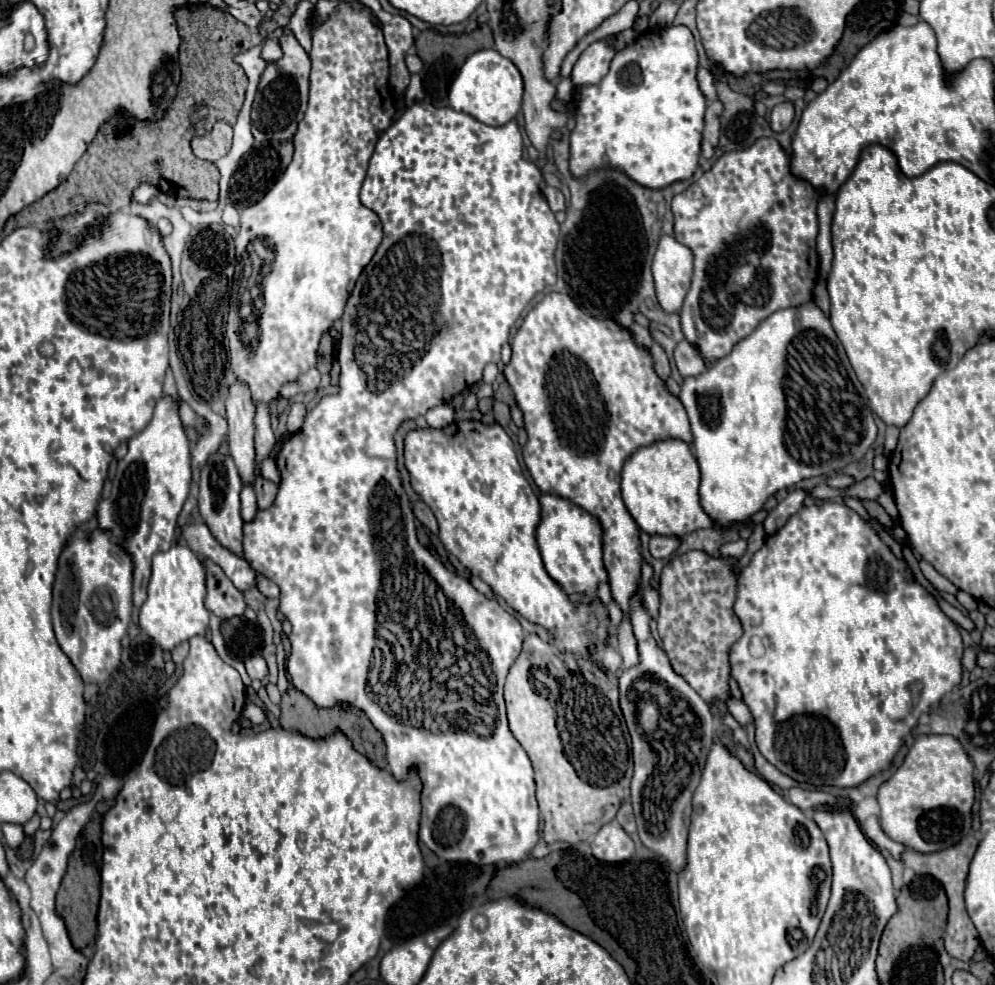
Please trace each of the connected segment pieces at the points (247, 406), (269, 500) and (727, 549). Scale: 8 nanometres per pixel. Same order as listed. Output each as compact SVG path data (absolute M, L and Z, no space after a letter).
M237 378L229 384L229 396L225 400L227 424L229 424L229 448L243 482L255 480L255 402L251 402L251 392L245 382Z
M259 478L257 486L255 486L255 492L257 492L257 506L261 510L269 508L275 500L275 494L277 494L277 484L271 482L271 480L265 480L265 478Z
M737 540L737 542L723 544L723 548L720 549L720 555L723 558L739 558L739 556L743 556L745 550L747 550L747 542L745 540Z

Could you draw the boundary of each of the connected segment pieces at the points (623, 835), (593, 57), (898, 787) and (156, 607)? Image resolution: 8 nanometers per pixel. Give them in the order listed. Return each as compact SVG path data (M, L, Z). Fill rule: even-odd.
M619 822L605 824L591 842L593 856L601 862L625 862L633 856L635 844L631 836L619 826Z
M597 40L593 42L575 62L571 72L571 82L577 88L597 84L609 70L609 64L615 56L611 40Z
M919 734L909 748L903 764L897 772L879 786L877 800L879 800L879 822L883 832L893 838L895 842L905 844L917 852L929 854L937 850L945 850L957 844L963 836L971 832L971 806L975 800L975 782L973 782L973 764L969 762L963 746L957 738L947 734Z
M175 544L165 552L153 556L153 572L149 580L149 598L141 606L139 626L165 652L191 636L205 634L211 612L205 608L205 570L203 560L187 546Z

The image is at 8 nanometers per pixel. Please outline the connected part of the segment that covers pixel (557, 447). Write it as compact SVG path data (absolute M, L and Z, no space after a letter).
M551 292L533 306L513 336L511 348L513 356L509 364L505 364L503 374L513 390L519 410L523 412L525 430L529 434L529 442L523 446L525 466L541 492L561 496L599 520L603 528L603 564L609 576L611 596L623 612L623 620L617 628L619 654L625 668L637 666L639 652L631 630L631 618L627 618L627 614L631 614L631 598L641 590L643 556L639 528L621 498L621 468L635 450L651 442L675 438L691 444L693 436L687 412L679 398L667 390L665 380L655 374L649 350L641 348L633 334L619 322L585 314L569 294Z

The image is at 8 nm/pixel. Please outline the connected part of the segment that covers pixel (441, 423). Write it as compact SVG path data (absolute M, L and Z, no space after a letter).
M441 404L441 406L435 406L431 408L427 414L425 414L425 420L431 428L445 428L453 422L453 416L455 416L455 410L453 406L449 404Z

